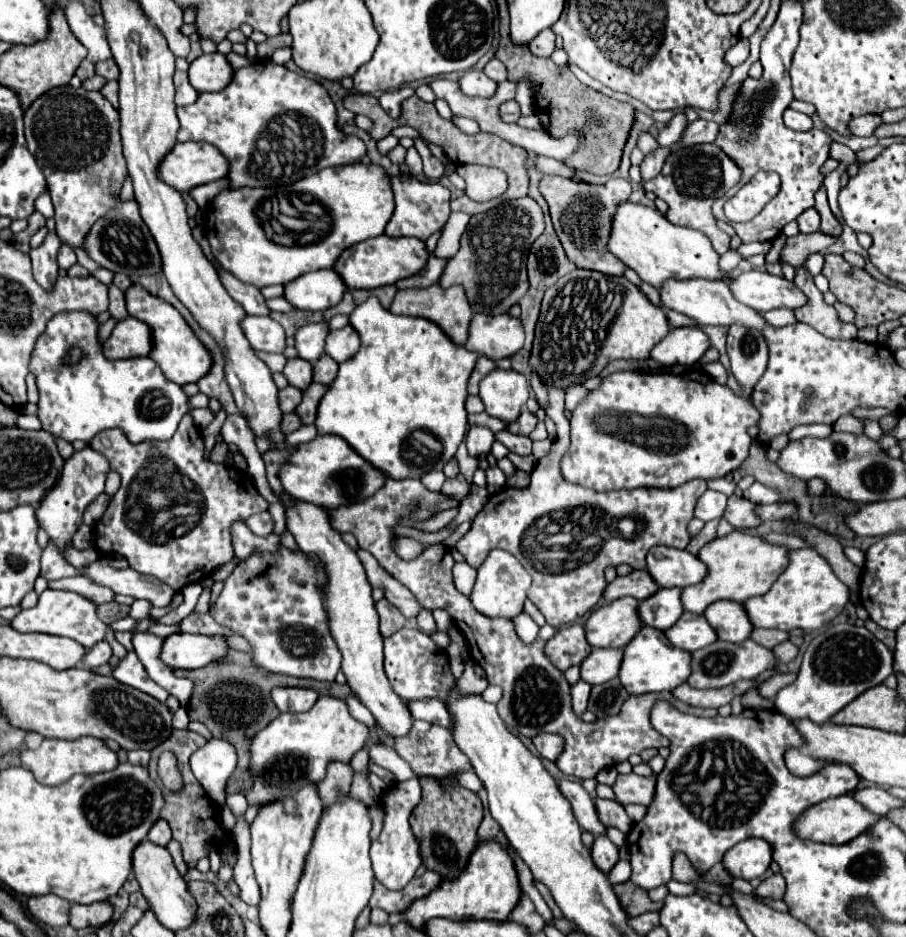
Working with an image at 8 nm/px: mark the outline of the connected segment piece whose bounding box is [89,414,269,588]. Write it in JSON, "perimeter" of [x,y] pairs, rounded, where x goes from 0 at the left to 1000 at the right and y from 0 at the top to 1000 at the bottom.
{"perimeter":[[[211,442],[202,444],[193,465],[184,472],[145,474],[136,461],[114,459],[98,472],[98,476],[114,485],[123,502],[134,508],[134,521],[123,529],[116,549],[105,559],[107,589],[111,593],[134,591],[140,596],[142,606],[158,613],[169,613],[173,619],[180,619],[191,628],[202,628],[209,621],[231,617],[240,604],[257,598],[259,589],[255,581],[255,559],[270,557],[275,551],[297,542],[297,536],[284,525],[281,517],[277,517],[270,504],[251,502],[248,495],[226,491],[224,470],[213,453]]]}

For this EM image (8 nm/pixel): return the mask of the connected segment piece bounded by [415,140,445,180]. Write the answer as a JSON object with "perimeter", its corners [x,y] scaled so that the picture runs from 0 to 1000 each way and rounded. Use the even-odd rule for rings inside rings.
{"perimeter":[[[458,149],[458,158],[460,158],[460,162],[467,169],[467,184],[469,184],[469,188],[476,190],[476,192],[487,190],[489,188],[489,181],[491,181],[489,173],[474,162],[474,158],[471,158],[471,154],[467,149]]]}

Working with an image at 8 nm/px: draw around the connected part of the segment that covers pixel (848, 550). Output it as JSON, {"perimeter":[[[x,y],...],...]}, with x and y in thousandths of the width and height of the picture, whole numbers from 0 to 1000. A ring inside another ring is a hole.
{"perimeter":[[[936,583],[932,585],[932,590],[934,594],[939,600],[942,600],[942,602],[948,604],[949,606],[954,606],[956,600],[956,594],[954,589],[944,584]]]}

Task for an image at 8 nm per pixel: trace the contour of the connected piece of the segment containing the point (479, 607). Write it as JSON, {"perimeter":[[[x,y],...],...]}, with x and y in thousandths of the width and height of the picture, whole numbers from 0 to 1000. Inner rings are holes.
{"perimeter":[[[546,587],[538,593],[533,604],[529,606],[529,615],[518,640],[524,647],[524,651],[533,657],[564,662],[577,653],[577,642],[582,640],[584,625],[586,625],[586,615],[579,610],[573,598],[568,598],[568,593],[560,591],[557,587]]]}

